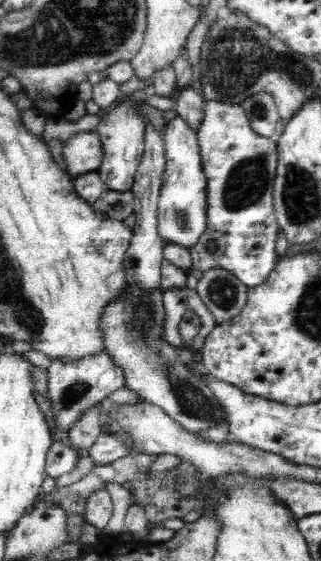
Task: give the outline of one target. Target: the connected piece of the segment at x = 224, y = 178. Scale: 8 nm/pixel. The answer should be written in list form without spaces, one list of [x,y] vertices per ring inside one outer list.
[[[205,100],[203,118],[195,132],[207,177],[207,228],[188,249],[192,269],[203,275],[217,268],[226,270],[246,288],[264,284],[278,257],[274,248],[279,225],[273,206],[279,157],[276,141],[254,132],[241,104],[218,100]]]

